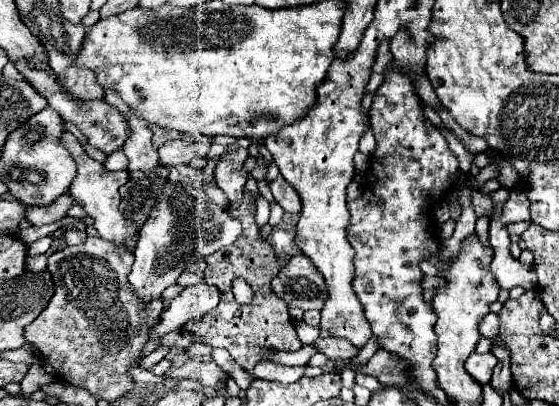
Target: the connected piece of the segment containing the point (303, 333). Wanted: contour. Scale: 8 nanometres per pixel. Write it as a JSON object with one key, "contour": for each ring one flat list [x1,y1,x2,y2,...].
{"contour":[[298,321,295,323,295,328,297,335,303,344,314,343,320,335,320,327,312,327,307,325,303,321]]}

